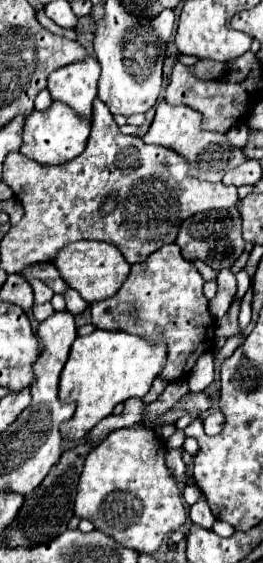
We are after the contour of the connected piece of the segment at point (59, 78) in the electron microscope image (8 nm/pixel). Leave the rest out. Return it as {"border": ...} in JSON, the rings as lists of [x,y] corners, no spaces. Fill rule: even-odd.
{"border":[[[91,55],[81,63],[71,63],[49,75],[49,93],[53,101],[61,101],[77,111],[81,119],[91,117],[91,103],[97,97],[99,63]]]}

